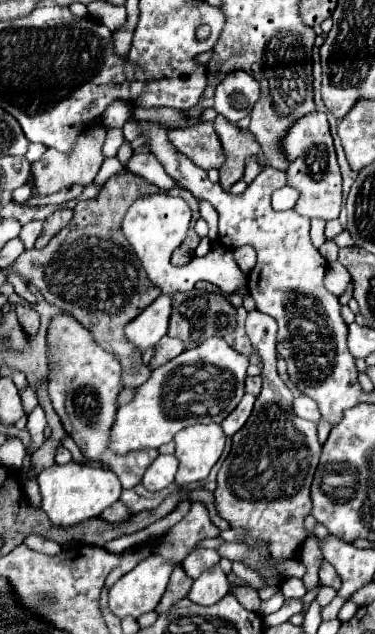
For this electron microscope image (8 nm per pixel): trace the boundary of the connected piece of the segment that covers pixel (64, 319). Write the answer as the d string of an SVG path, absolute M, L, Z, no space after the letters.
M59 313L51 319L47 329L47 359L49 359L49 397L63 423L63 429L77 443L81 453L97 463L107 465L113 471L123 489L133 489L141 483L145 469L159 455L157 449L129 451L127 455L117 455L109 449L111 427L117 415L117 395L121 385L121 363L113 353L99 347L93 335L67 313Z

